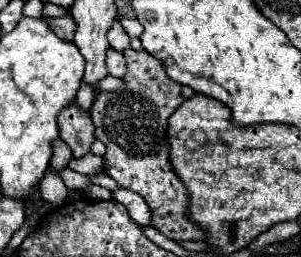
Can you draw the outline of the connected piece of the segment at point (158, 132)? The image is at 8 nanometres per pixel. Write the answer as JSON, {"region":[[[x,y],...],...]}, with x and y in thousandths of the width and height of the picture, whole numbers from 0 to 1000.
{"region":[[[412,195],[412,226],[419,226],[419,288],[405,296],[419,342],[405,350],[379,350],[379,358],[326,358],[299,428],[306,475],[319,490],[319,537],[352,568],[352,599],[346,599],[346,669],[385,700],[392,724],[425,732],[452,755],[465,755],[478,770],[478,786],[492,794],[498,825],[505,825],[505,879],[518,895],[532,895],[545,918],[571,926],[571,934],[671,934],[671,918],[684,918],[658,879],[645,879],[625,840],[625,747],[618,724],[598,708],[598,693],[585,685],[585,669],[565,646],[558,623],[558,537],[551,537],[551,498],[558,498],[558,459],[571,451],[571,436],[611,397],[605,366],[598,366],[598,327],[565,311],[545,280],[545,265],[525,249],[518,226],[505,226],[485,195]]]}

